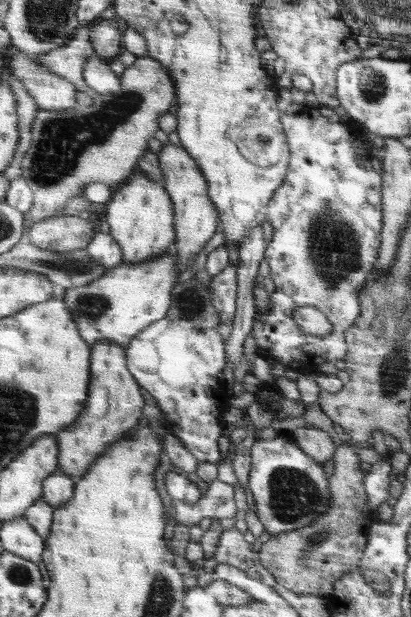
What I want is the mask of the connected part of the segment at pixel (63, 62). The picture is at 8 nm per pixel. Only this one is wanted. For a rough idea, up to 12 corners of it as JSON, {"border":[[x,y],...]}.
{"border":[[91,25],[80,27],[65,47],[39,56],[39,65],[71,80],[80,92],[98,92],[84,82],[86,59],[94,54]]}

